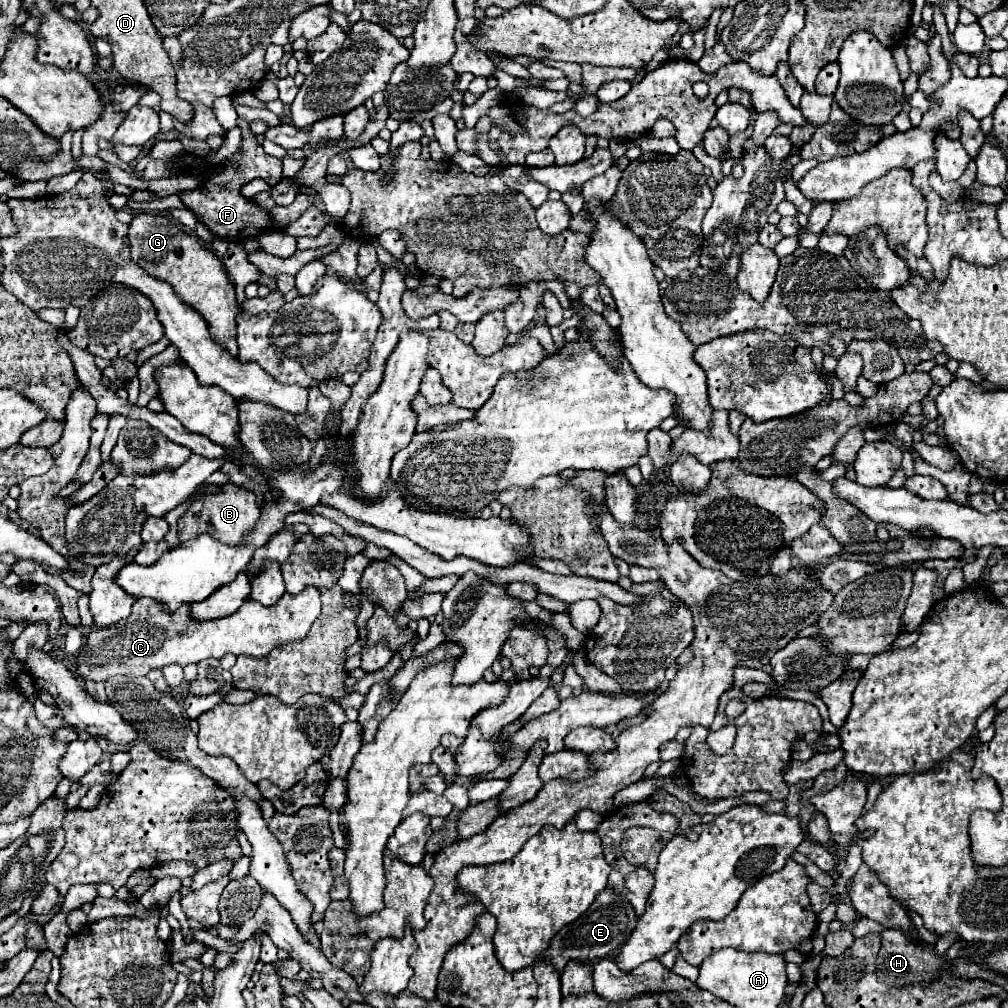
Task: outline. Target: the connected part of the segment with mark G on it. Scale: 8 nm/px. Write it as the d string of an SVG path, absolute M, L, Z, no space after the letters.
M142 212L132 218L128 242L132 262L136 262L154 278L168 282L176 290L176 296L182 298L182 302L188 302L188 306L196 308L196 312L200 312L208 322L214 341L230 337L236 339L237 325L234 320L240 312L240 306L236 304L234 286L228 280L226 266L214 252L198 248L196 240L190 234L182 232L178 224L172 224L168 222L168 218L148 212Z

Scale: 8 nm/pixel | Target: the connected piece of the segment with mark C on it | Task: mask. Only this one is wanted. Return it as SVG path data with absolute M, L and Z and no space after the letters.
M306 586L300 594L294 594L294 596L286 592L278 600L278 604L274 604L274 606L260 606L260 602L248 600L234 614L218 618L218 620L206 620L206 622L194 622L190 618L190 606L180 606L176 612L168 612L166 608L162 608L152 598L140 598L140 600L134 602L132 614L130 614L128 620L118 622L116 626L110 626L110 628L90 630L86 646L76 660L76 672L86 680L106 682L110 676L116 676L116 674L146 676L150 670L156 670L156 668L162 670L168 664L186 666L186 664L200 662L200 660L206 660L206 658L218 658L220 660L228 652L236 654L236 656L246 654L246 656L254 656L254 658L264 658L276 646L302 640L308 634L308 630L312 628L312 624L318 616L320 616L320 590L314 588L314 586Z

